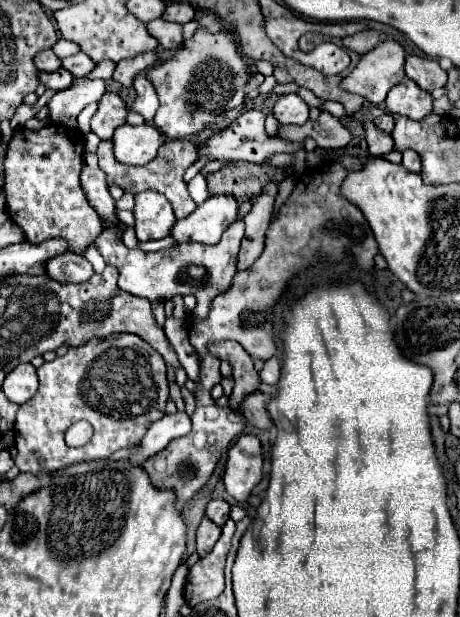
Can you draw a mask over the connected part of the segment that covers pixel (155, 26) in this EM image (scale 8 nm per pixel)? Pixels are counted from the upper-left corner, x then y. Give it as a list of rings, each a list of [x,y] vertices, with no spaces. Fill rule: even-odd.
[[[162,18],[152,20],[146,24],[148,34],[154,36],[164,48],[178,48],[182,44],[182,26],[180,24],[170,24]]]

